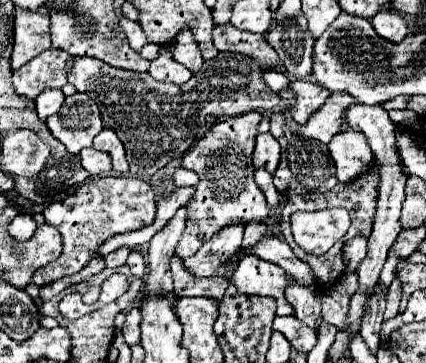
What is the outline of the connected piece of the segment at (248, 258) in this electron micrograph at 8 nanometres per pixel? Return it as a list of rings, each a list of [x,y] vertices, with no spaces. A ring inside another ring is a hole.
[[[246,254],[238,260],[230,280],[238,292],[272,296],[276,300],[276,315],[292,315],[293,308],[285,298],[284,272],[280,268],[272,268],[272,262],[266,262],[254,254]]]

